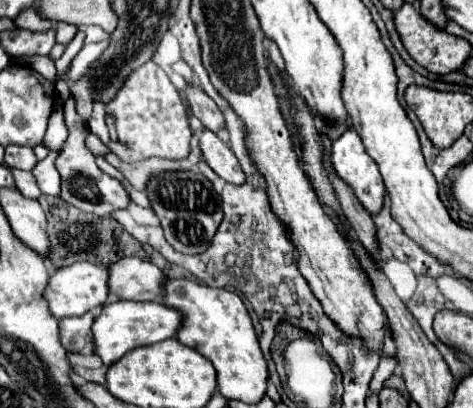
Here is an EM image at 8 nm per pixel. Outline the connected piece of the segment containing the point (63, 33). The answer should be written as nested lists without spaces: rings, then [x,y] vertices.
[[[57,22],[57,28],[55,28],[57,42],[61,42],[61,44],[69,44],[71,38],[75,36],[75,32],[77,32],[77,26],[67,24],[67,22]]]

